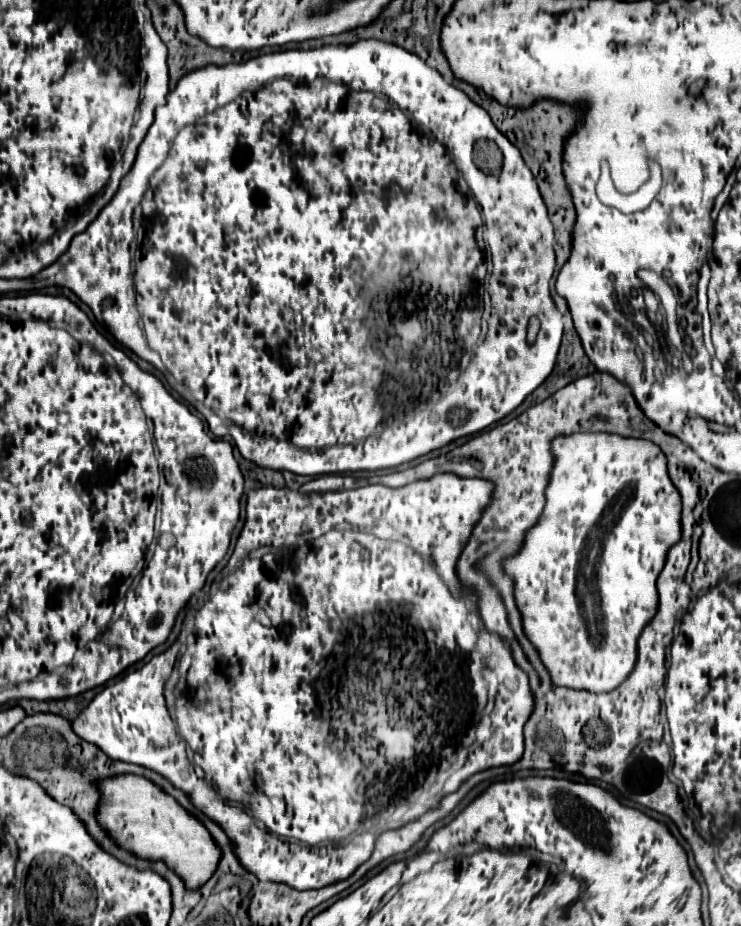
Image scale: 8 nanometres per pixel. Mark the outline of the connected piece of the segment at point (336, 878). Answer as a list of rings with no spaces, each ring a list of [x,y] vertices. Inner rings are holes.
[[[442,472],[442,474],[430,476],[426,480],[414,480],[412,484],[406,484],[406,486],[400,486],[400,488],[372,484],[372,486],[362,486],[362,488],[352,488],[352,490],[318,492],[318,494],[300,494],[300,492],[290,490],[290,488],[258,486],[246,498],[246,520],[244,520],[242,532],[238,536],[238,542],[234,546],[234,554],[230,558],[232,562],[240,562],[240,568],[236,566],[236,572],[224,576],[218,590],[214,590],[210,600],[198,610],[196,620],[194,620],[194,646],[188,646],[188,650],[182,656],[180,666],[178,666],[180,680],[182,680],[182,692],[186,696],[186,706],[182,706],[178,702],[178,692],[176,692],[174,718],[176,718],[176,724],[178,724],[178,734],[188,744],[188,748],[194,752],[194,764],[198,764],[204,770],[206,780],[220,794],[216,790],[212,790],[212,786],[206,780],[196,778],[196,774],[194,774],[194,770],[192,770],[192,766],[186,758],[186,744],[182,744],[182,740],[176,736],[176,724],[170,718],[170,712],[168,712],[164,696],[162,696],[164,682],[170,677],[177,659],[179,642],[174,643],[164,654],[154,656],[142,668],[126,674],[124,678],[120,678],[112,686],[106,686],[70,722],[74,734],[82,736],[86,742],[98,746],[112,760],[130,762],[130,764],[150,768],[150,770],[162,774],[166,780],[170,780],[170,784],[176,790],[182,790],[190,798],[194,808],[198,808],[204,816],[214,820],[226,832],[226,836],[232,842],[232,850],[234,850],[240,866],[246,872],[254,874],[260,882],[288,884],[290,888],[296,888],[296,890],[316,890],[316,888],[326,888],[326,886],[332,886],[336,882],[342,882],[342,880],[350,878],[354,874],[354,870],[360,864],[364,864],[364,860],[370,858],[376,838],[381,833],[386,832],[386,830],[396,830],[412,822],[412,820],[416,820],[424,812],[435,809],[438,802],[440,802],[440,796],[456,792],[472,774],[488,770],[488,768],[496,768],[496,766],[516,764],[520,760],[520,756],[524,754],[522,730],[524,730],[524,724],[528,722],[528,716],[532,716],[534,708],[534,696],[532,690],[530,690],[528,676],[526,676],[526,672],[522,672],[516,666],[516,662],[512,658],[510,644],[502,636],[484,634],[488,630],[484,630],[484,622],[478,614],[478,594],[472,586],[462,586],[460,578],[458,578],[458,572],[456,572],[458,558],[460,558],[464,546],[468,544],[474,526],[480,522],[484,510],[492,504],[492,496],[494,496],[494,484],[490,484],[488,480],[484,480],[484,478],[460,478],[454,472]],[[358,530],[372,532],[372,534],[368,534],[366,540],[362,540]],[[390,540],[404,540],[408,546],[406,544],[394,544],[394,548],[390,548],[392,546]],[[488,693],[496,695],[492,710],[492,738],[474,750],[464,747],[458,749],[456,755],[460,759],[460,768],[453,768],[453,773],[449,774],[450,776],[447,779],[440,778],[439,768],[437,765],[434,766],[434,762],[438,764],[442,760],[444,744],[458,744],[458,734],[480,722],[480,716],[482,716],[486,700],[488,700],[486,698]],[[428,712],[436,712],[436,720],[432,720],[432,724],[436,724],[436,728],[432,728],[432,736],[424,736],[424,744],[414,746],[412,734],[416,734],[416,728],[424,728],[424,720],[428,720]],[[398,756],[410,756],[410,762],[404,768],[392,768],[392,762]],[[220,796],[228,802],[242,804],[250,812],[250,816],[240,808],[236,808],[236,806],[224,804],[224,800]],[[346,840],[348,840],[348,846],[327,845],[323,847],[323,850],[311,852],[313,851],[311,850],[312,846],[316,846],[320,842],[346,844]]]

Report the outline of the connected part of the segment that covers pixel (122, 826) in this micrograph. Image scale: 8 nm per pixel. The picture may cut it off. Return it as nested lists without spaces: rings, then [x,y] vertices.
[[[116,776],[104,780],[100,790],[100,824],[122,848],[132,850],[140,858],[164,860],[184,878],[188,888],[200,888],[212,876],[220,858],[220,850],[212,842],[208,830],[172,796],[164,794],[158,786],[140,776]]]

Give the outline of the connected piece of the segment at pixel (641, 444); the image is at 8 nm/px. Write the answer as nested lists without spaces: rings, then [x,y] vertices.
[[[572,434],[562,436],[554,440],[552,444],[554,454],[554,468],[550,476],[550,484],[546,488],[546,506],[544,516],[538,520],[538,524],[528,532],[526,542],[522,550],[508,558],[504,562],[504,570],[514,578],[514,596],[518,602],[518,608],[522,612],[524,632],[530,638],[530,642],[540,652],[540,658],[544,666],[548,668],[552,682],[556,686],[566,686],[574,690],[590,690],[590,692],[610,692],[620,682],[626,680],[626,676],[634,670],[636,664],[636,640],[642,632],[642,628],[652,620],[658,608],[658,592],[656,592],[656,578],[660,570],[664,568],[666,552],[676,540],[680,540],[680,494],[670,482],[668,470],[666,470],[666,458],[660,452],[656,444],[650,444],[646,440],[638,438],[620,438],[616,434]]]

